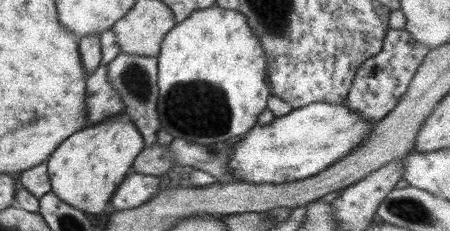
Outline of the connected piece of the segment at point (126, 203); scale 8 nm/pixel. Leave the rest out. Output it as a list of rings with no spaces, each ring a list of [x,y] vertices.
[[[131,171],[120,183],[120,187],[112,195],[110,202],[118,211],[138,208],[160,192],[158,184],[160,184],[160,179],[157,176]]]

